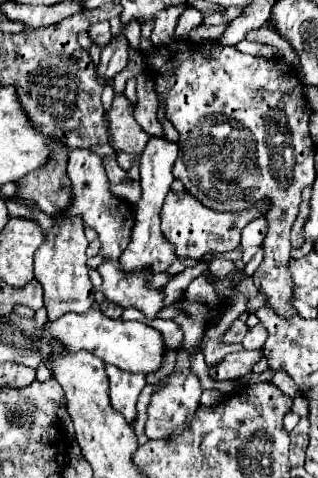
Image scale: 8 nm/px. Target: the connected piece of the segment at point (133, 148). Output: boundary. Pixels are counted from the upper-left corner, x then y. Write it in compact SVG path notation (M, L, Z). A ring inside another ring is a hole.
M119 93L113 97L111 109L109 109L109 121L111 121L109 145L113 149L121 149L133 155L143 153L149 135L145 135L141 125L133 119L133 105L125 97L125 93Z

